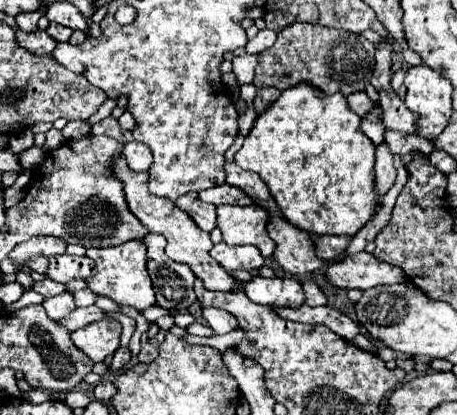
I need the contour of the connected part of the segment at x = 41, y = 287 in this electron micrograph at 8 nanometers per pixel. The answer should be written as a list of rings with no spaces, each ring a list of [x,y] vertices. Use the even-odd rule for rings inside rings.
[[[45,277],[43,281],[33,283],[33,289],[35,289],[37,293],[41,293],[45,299],[49,299],[49,297],[55,297],[55,295],[65,293],[65,291],[67,291],[67,285],[65,285],[65,283],[57,283],[57,281]]]

